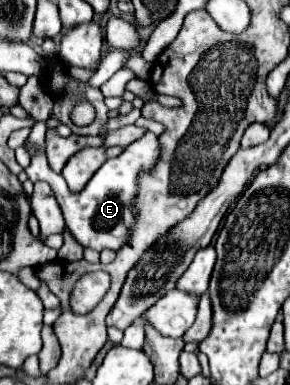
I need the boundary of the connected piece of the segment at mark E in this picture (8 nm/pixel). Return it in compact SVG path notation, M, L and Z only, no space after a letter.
M145 132L139 140L135 140L133 144L129 144L121 156L117 158L109 158L95 174L93 178L89 180L89 184L73 194L63 176L61 174L55 174L49 164L47 164L47 158L45 154L37 154L31 158L31 164L25 168L25 172L29 174L29 180L31 182L37 182L37 180L45 180L51 190L55 192L55 198L63 210L63 216L65 216L65 224L69 228L69 232L75 236L75 240L79 240L81 246L87 246L87 248L93 248L93 250L103 250L103 248L111 248L111 250L117 250L127 238L127 230L133 222L133 216L135 216L135 208L133 208L133 200L135 200L135 180L137 180L137 174L141 170L149 170L153 168L153 164L157 162L159 158L159 142L157 142L157 136L151 134L151 132Z

